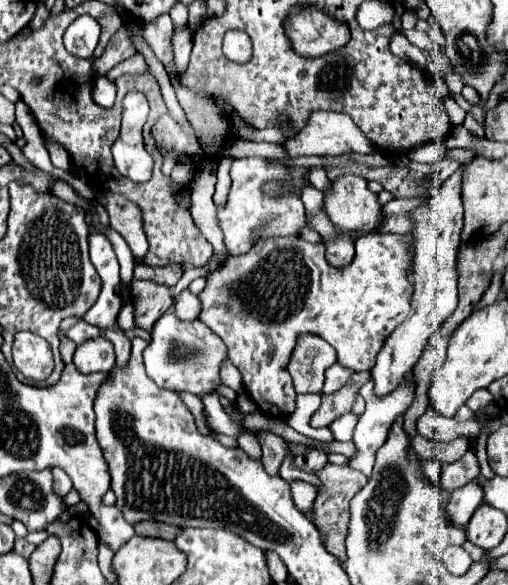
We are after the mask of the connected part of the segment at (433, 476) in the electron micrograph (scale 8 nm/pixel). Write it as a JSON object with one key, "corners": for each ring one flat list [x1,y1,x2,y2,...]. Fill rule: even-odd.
{"corners":[[422,460,423,473,430,483,436,485,440,482,442,466,437,460]]}

